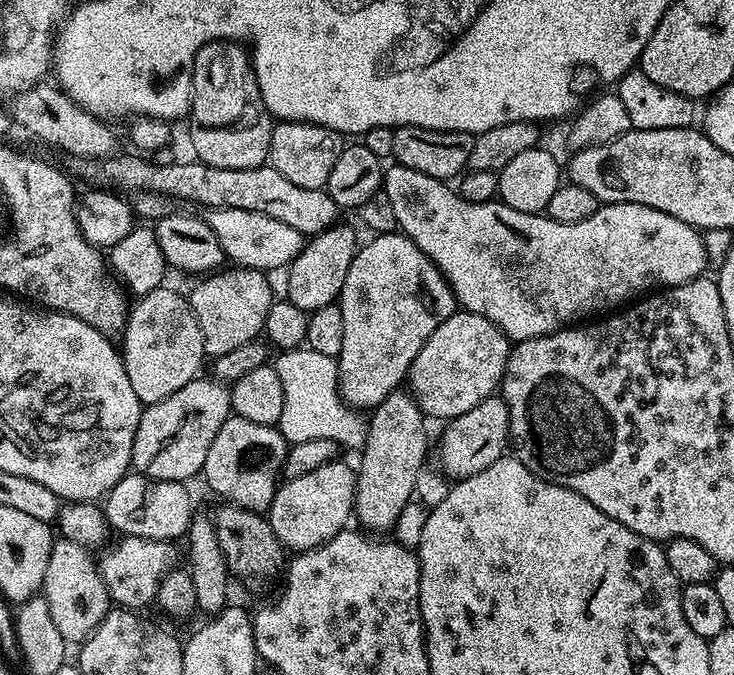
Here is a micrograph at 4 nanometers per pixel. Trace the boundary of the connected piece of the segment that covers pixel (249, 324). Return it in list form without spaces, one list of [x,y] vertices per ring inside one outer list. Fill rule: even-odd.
[[[228,266],[201,280],[204,281],[190,293],[190,301],[201,326],[205,357],[227,354],[238,346],[255,341],[263,333],[266,314],[270,314],[270,306],[274,303],[272,284],[268,281],[271,279],[265,273],[253,268]]]

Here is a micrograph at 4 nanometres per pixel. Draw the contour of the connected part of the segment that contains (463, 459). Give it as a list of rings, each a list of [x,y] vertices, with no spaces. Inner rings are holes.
[[[499,394],[486,397],[482,402],[478,402],[478,406],[474,406],[474,410],[466,410],[466,414],[447,421],[443,425],[444,433],[440,436],[439,471],[443,472],[449,481],[455,482],[478,474],[478,470],[486,470],[490,462],[505,455],[510,444],[509,426],[510,410],[504,397]]]

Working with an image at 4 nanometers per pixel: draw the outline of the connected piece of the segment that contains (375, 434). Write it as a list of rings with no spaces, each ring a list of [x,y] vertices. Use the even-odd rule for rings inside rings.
[[[411,391],[391,392],[376,408],[371,409],[367,417],[368,433],[360,456],[360,468],[356,472],[355,519],[360,519],[359,527],[372,534],[388,534],[395,529],[398,518],[405,506],[413,503],[416,494],[418,474],[425,471],[424,459],[428,456],[428,428],[424,411],[416,405]]]

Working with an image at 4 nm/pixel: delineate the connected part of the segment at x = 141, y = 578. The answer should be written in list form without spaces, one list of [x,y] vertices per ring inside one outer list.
[[[135,534],[124,536],[117,544],[111,544],[109,543],[103,549],[105,552],[98,556],[99,571],[111,599],[119,607],[144,610],[148,603],[151,605],[155,601],[156,591],[165,576],[177,567],[177,545],[167,540],[151,540]]]

